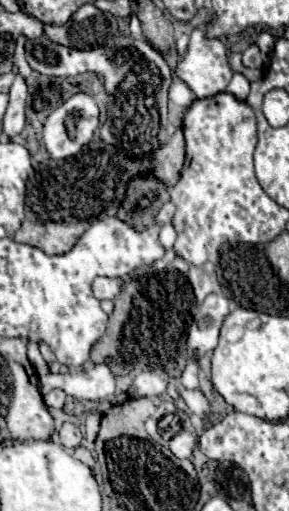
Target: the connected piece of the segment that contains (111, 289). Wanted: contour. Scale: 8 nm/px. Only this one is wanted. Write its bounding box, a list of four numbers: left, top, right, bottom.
[94,278,122,300]

